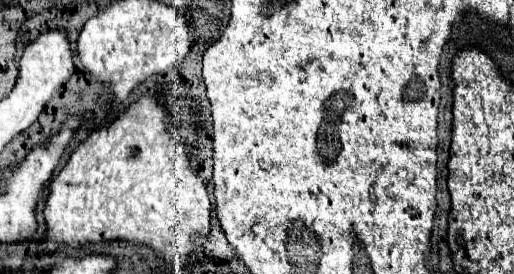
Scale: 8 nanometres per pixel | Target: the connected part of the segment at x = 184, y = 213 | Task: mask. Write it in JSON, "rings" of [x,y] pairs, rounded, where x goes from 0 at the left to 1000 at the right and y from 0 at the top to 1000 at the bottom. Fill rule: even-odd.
{"rings":[[[278,347],[243,412],[235,412],[228,442],[181,478],[161,522],[154,522],[154,536],[138,558],[126,617],[115,624],[99,661],[99,704],[88,755],[88,880],[99,894],[84,901],[80,916],[107,916],[107,887],[138,887],[150,901],[169,880],[185,887],[216,872],[278,880],[302,916],[317,916],[321,931],[364,927],[366,938],[368,923],[375,923],[375,901],[379,916],[393,916],[399,858],[409,836],[412,741],[395,661],[375,617],[372,573],[364,566],[352,507],[337,485],[340,456],[344,442],[325,420],[321,391],[309,383],[302,354]],[[259,544],[270,558],[259,566]]]}

